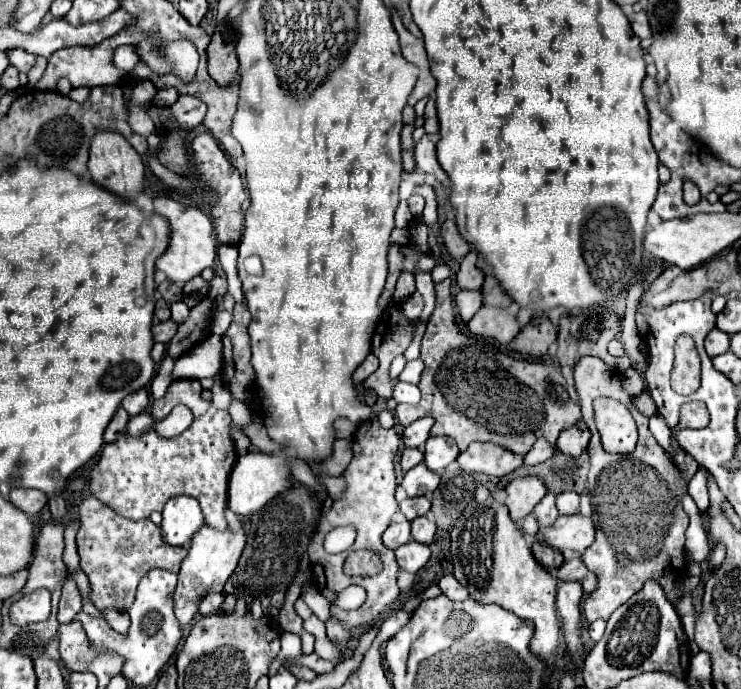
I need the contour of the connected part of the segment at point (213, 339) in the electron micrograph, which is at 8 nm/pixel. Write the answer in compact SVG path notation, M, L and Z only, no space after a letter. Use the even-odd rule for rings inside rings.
M210 335L206 341L198 343L190 353L176 359L172 379L204 379L216 377L222 369L222 341L218 335Z

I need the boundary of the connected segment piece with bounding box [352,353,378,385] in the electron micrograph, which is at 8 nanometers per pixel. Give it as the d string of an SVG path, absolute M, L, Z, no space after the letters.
M370 353L370 355L358 365L358 369L354 371L354 375L352 375L354 385L360 385L360 383L362 383L364 379L368 379L376 369L378 369L378 359L376 359L374 353Z

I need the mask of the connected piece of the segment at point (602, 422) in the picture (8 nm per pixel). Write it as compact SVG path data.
M600 397L594 401L596 425L602 435L602 445L608 453L628 455L636 447L638 431L630 411L614 399Z

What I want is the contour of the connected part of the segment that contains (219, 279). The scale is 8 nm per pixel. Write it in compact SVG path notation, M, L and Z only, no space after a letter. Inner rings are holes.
M218 273L210 281L210 299L216 299L218 295L226 295L226 275L224 273Z

